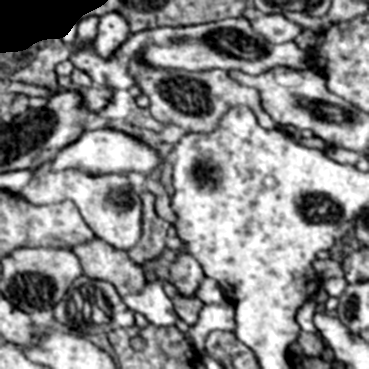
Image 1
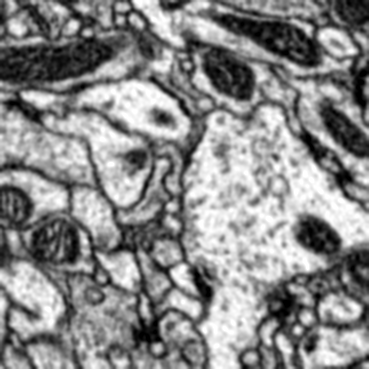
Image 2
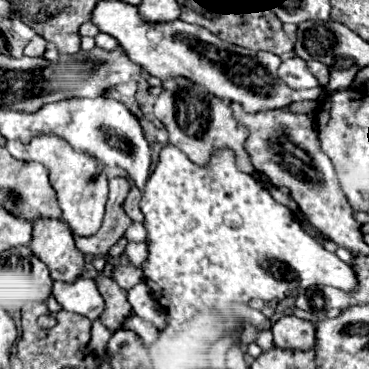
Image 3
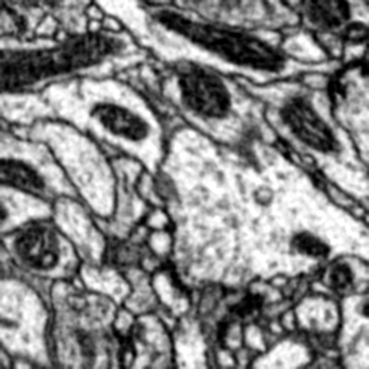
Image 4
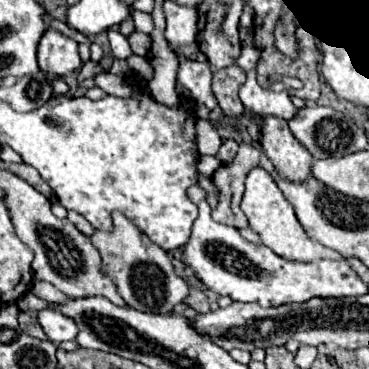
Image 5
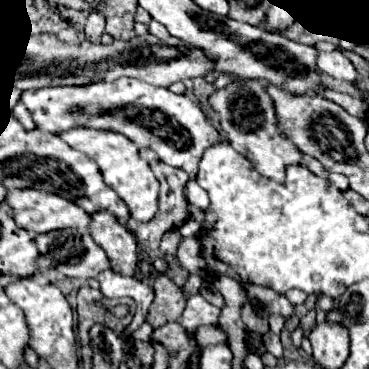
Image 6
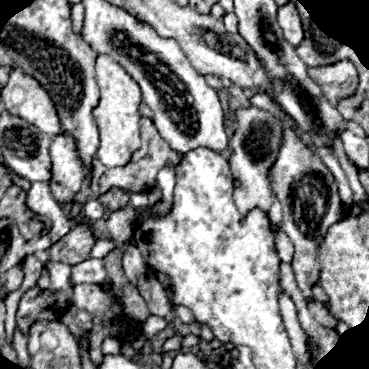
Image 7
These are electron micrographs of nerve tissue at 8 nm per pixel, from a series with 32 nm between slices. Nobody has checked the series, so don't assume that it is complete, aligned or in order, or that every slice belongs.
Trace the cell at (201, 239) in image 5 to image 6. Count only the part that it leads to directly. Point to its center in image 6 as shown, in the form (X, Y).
(178, 133)

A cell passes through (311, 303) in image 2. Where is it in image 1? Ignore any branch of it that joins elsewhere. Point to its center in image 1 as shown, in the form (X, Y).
(327, 269)

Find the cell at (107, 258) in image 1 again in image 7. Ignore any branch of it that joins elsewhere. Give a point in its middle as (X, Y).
(66, 180)

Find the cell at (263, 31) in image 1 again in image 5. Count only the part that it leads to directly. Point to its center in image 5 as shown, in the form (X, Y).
(58, 327)

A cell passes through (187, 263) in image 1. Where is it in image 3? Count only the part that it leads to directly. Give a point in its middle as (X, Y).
(127, 276)

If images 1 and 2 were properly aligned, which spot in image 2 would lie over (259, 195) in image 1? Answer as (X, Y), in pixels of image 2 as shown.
(264, 195)

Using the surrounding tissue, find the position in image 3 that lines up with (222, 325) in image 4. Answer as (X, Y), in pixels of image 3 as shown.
(205, 343)

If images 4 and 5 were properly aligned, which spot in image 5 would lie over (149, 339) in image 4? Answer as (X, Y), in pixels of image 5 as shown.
(222, 42)

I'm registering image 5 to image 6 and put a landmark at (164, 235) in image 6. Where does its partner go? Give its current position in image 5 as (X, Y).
(232, 154)

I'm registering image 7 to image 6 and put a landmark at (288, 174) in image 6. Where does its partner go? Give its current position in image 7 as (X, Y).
(252, 215)

